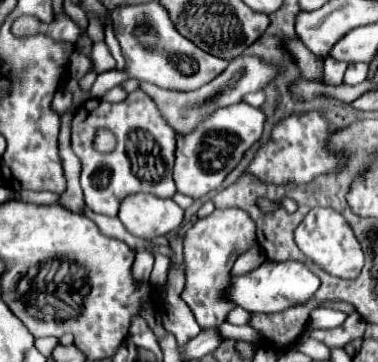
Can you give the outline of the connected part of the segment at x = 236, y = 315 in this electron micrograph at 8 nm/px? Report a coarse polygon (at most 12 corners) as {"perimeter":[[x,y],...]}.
{"perimeter":[[239,306],[229,313],[233,325],[248,324],[251,313]]}

